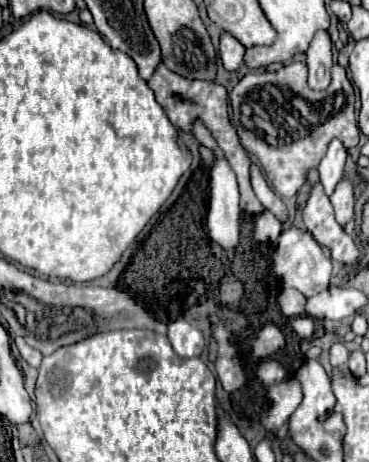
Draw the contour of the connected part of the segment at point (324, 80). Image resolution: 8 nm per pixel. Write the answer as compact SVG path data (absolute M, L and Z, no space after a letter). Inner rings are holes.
M318 31L308 51L308 85L312 89L326 89L332 81L332 43L328 31Z

